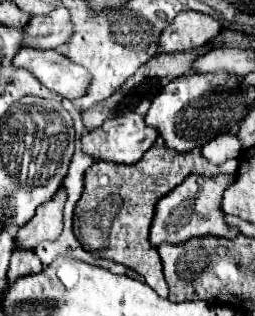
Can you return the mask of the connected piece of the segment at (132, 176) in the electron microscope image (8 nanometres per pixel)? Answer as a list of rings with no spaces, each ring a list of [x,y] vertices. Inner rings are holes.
[[[153,146],[137,164],[115,164],[115,162],[95,162],[85,172],[85,188],[75,204],[73,212],[73,232],[75,238],[93,252],[97,258],[107,258],[127,268],[135,270],[143,280],[159,294],[167,296],[167,284],[161,270],[161,258],[157,250],[149,244],[149,226],[157,200],[179,186],[189,174],[199,174],[213,178],[219,174],[235,174],[239,166],[237,158],[229,158],[221,166],[213,166],[201,158],[201,154],[179,154],[167,146]]]

